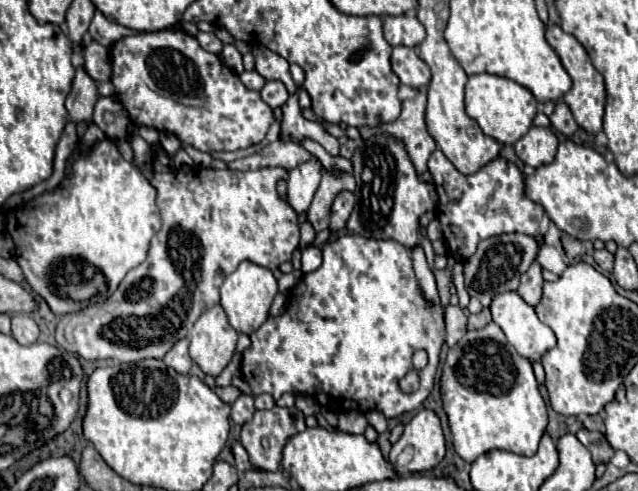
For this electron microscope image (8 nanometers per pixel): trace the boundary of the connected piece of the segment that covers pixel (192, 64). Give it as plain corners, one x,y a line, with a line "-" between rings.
179,27
123,37
111,49
111,63
115,97
123,103
131,121
157,131
169,131
199,151
247,149
263,141
269,125
275,121
271,107
261,99
259,91
247,89
237,73
225,67
217,55
201,49
197,39

